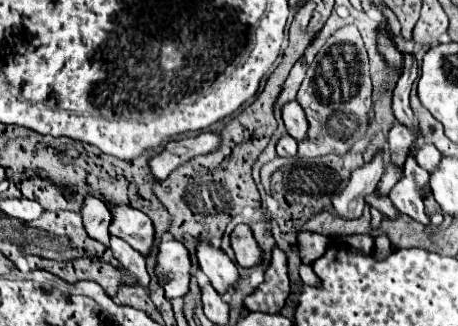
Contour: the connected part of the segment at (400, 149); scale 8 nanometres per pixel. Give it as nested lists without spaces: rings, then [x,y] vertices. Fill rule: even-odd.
[[[394,123],[394,127],[390,129],[388,133],[388,145],[390,145],[390,157],[392,157],[392,163],[396,167],[404,167],[406,163],[406,155],[408,155],[408,147],[412,145],[414,141],[414,131],[400,125],[400,123]]]

